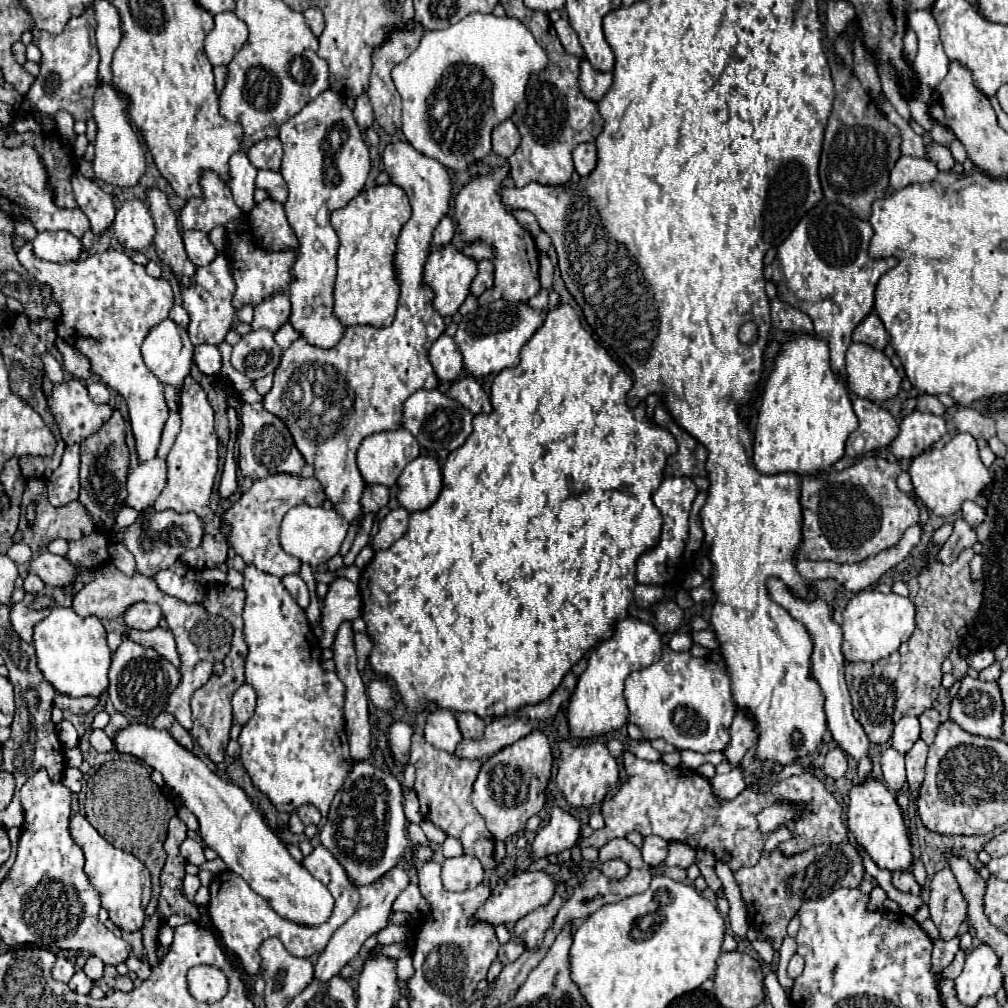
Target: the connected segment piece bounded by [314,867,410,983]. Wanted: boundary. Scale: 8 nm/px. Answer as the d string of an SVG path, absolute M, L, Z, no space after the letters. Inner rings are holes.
M394 867L390 869L382 879L374 881L372 885L364 885L358 889L360 893L360 903L358 903L358 909L356 913L332 935L330 943L326 945L326 949L320 953L316 965L314 965L314 979L320 981L320 983L328 983L332 977L336 977L340 973L340 969L344 965L348 965L360 951L362 943L370 937L370 935L376 935L380 929L384 929L390 921L390 915L392 915L392 903L394 899L408 887L410 883L410 877L408 873L402 869L402 867Z

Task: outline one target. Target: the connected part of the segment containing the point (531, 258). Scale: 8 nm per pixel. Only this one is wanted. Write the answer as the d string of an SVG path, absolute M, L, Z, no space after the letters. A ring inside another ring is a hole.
M508 165L496 169L484 177L472 177L468 185L455 197L454 213L458 229L464 241L482 241L494 247L494 287L486 289L478 297L478 305L486 305L498 299L512 303L528 303L534 295L540 293L540 273L538 273L538 247L534 237L510 215L502 205L498 191L504 177L508 175Z

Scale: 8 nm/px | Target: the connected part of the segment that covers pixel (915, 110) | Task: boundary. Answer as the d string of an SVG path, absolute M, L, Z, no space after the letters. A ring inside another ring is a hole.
M911 99L909 102L909 109L912 115L912 118L926 131L924 133L924 146L928 146L928 143L932 142L932 138L930 135L930 130L932 127L932 118L929 115L928 105L924 102L917 101L915 99Z

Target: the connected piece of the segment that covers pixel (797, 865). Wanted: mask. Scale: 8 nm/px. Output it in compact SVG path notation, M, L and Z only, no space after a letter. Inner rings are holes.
M840 843L814 845L812 849L792 857L784 857L778 849L774 849L768 857L760 857L760 861L754 867L738 869L734 877L746 901L750 925L758 927L766 937L770 937L774 949L778 951L782 939L786 937L788 921L800 909L804 899L820 899L840 887L858 887L864 877L864 867L856 847L852 847L850 843Z

